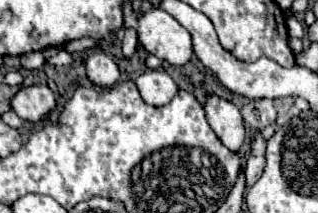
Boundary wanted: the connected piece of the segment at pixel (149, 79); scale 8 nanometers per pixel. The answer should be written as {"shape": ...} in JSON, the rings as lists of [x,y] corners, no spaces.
{"shape":[[[147,69],[137,77],[137,87],[147,105],[163,107],[177,93],[177,85],[171,75],[163,69]]]}

